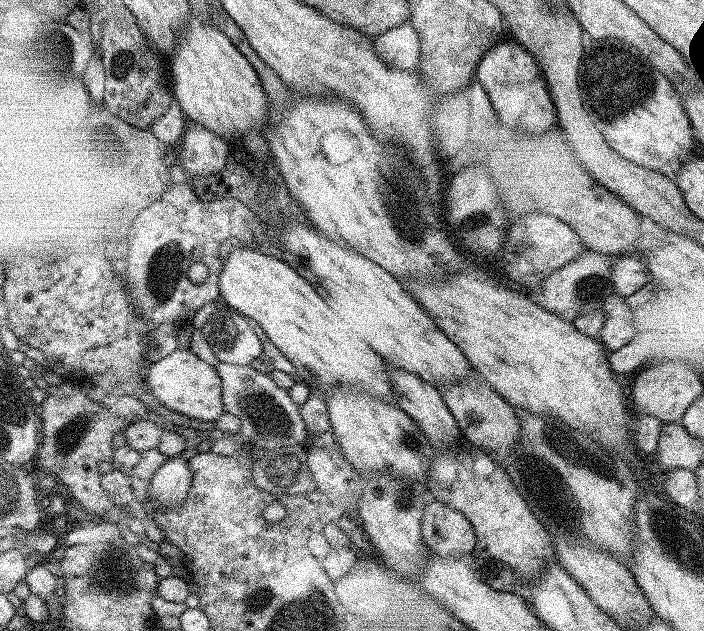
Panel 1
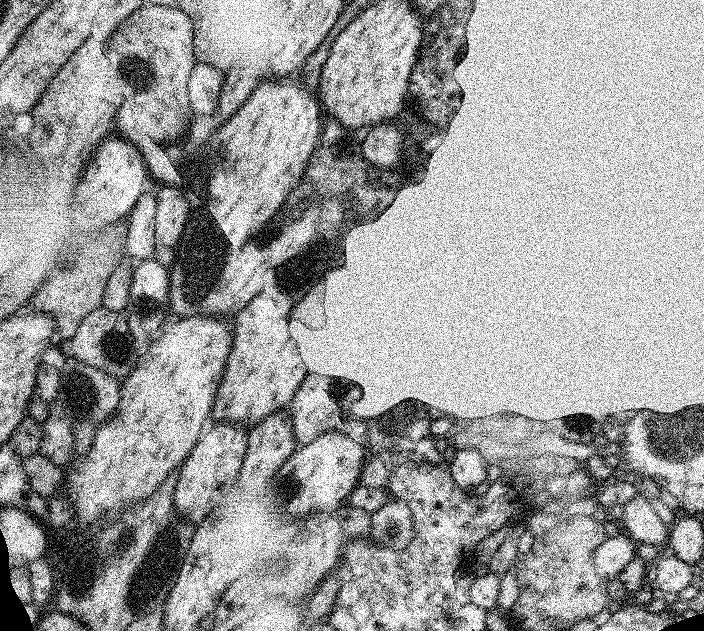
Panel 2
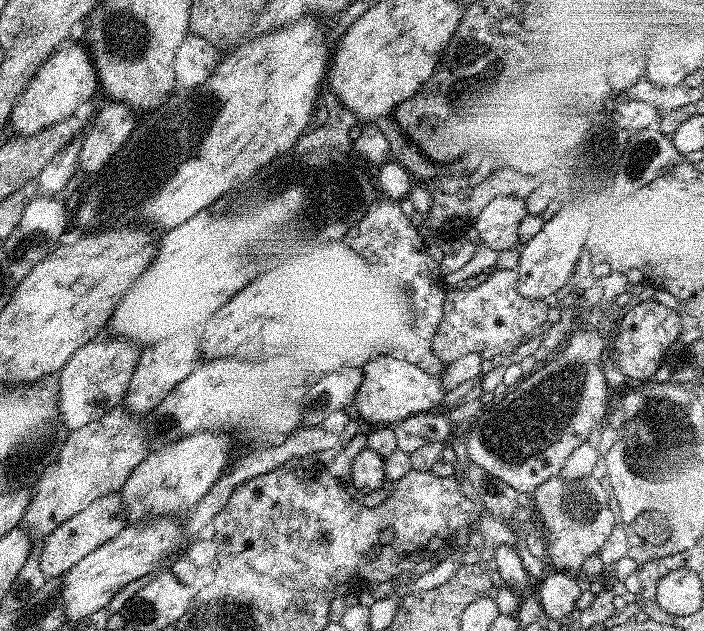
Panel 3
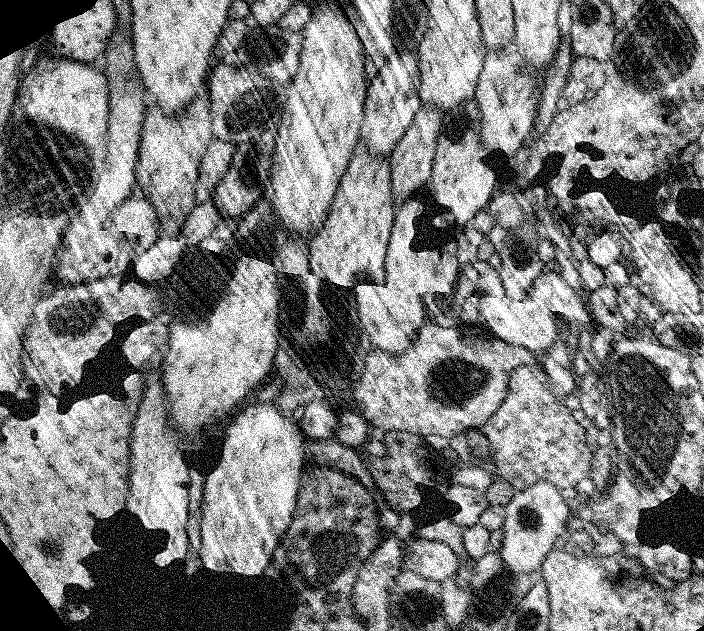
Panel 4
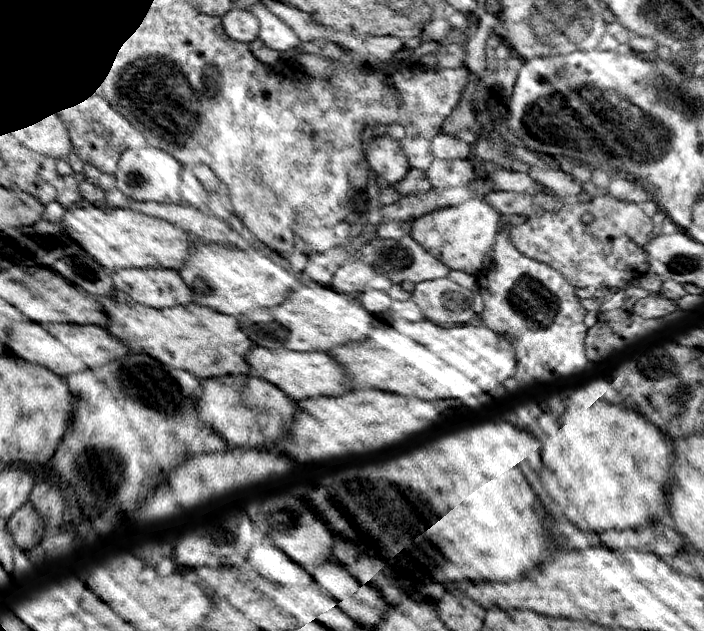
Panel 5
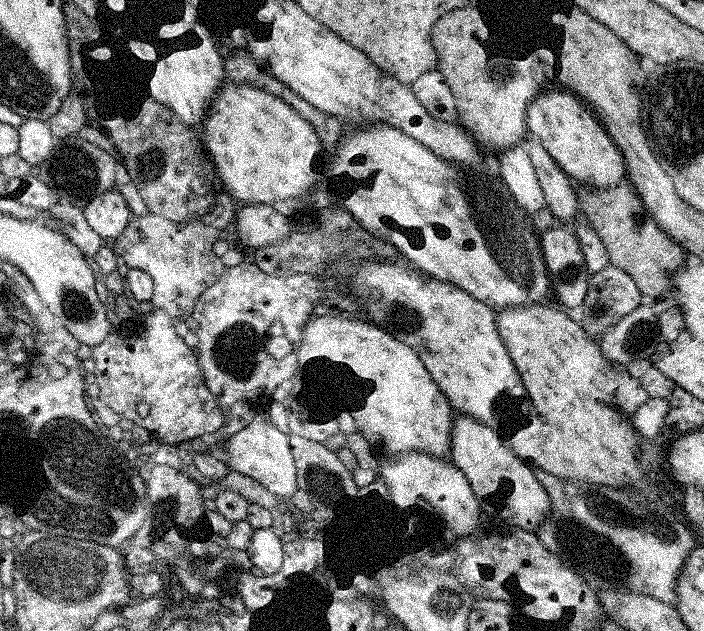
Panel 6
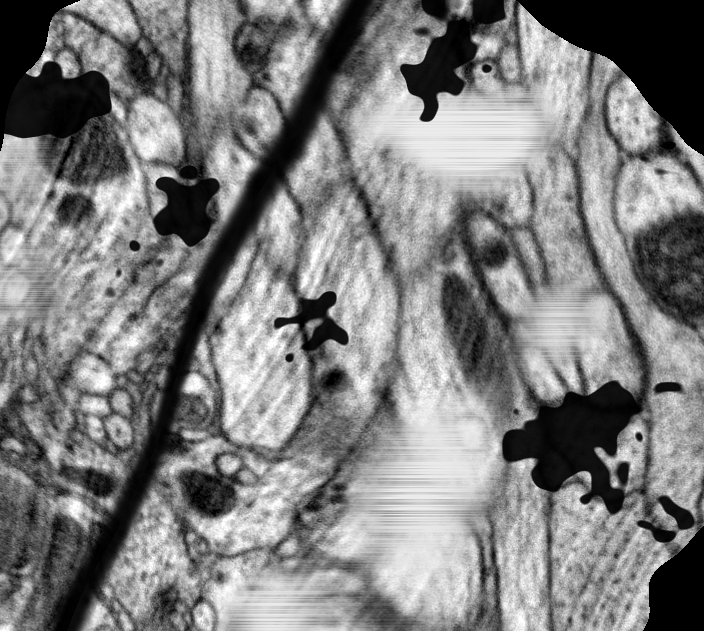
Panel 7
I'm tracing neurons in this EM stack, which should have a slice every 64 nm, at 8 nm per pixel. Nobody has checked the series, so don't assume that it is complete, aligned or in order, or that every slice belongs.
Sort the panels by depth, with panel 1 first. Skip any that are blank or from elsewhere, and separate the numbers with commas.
1, 7, 6, 2, 5, 4, 3

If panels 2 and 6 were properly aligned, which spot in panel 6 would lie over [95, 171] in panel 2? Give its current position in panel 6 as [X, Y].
[586, 124]

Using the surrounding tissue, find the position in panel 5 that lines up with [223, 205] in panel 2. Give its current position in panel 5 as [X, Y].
[428, 481]

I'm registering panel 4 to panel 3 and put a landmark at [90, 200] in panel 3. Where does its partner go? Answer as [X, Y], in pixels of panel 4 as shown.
[245, 230]

